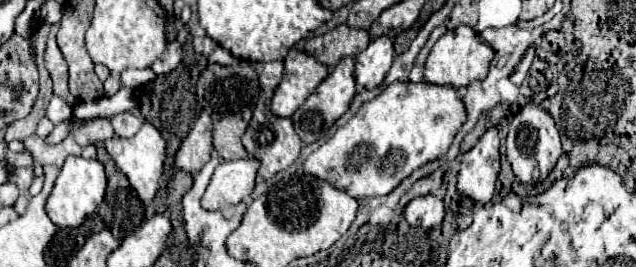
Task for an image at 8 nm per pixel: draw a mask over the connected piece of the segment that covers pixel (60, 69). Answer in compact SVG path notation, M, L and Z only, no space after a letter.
M53 25L51 27L51 33L49 33L49 41L47 41L47 51L45 51L45 65L47 65L47 71L53 79L53 91L57 97L61 97L67 105L77 105L77 99L69 93L67 89L67 63L55 43L55 33L57 33L59 25Z

